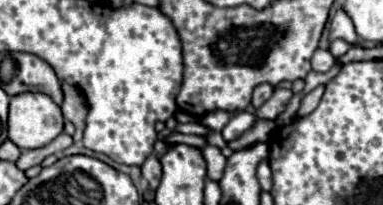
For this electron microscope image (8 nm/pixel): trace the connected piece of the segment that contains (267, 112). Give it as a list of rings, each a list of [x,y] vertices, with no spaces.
[[[275,88],[273,96],[257,110],[257,116],[259,118],[265,118],[265,120],[275,120],[289,104],[293,92],[291,90],[285,90],[285,88]]]

